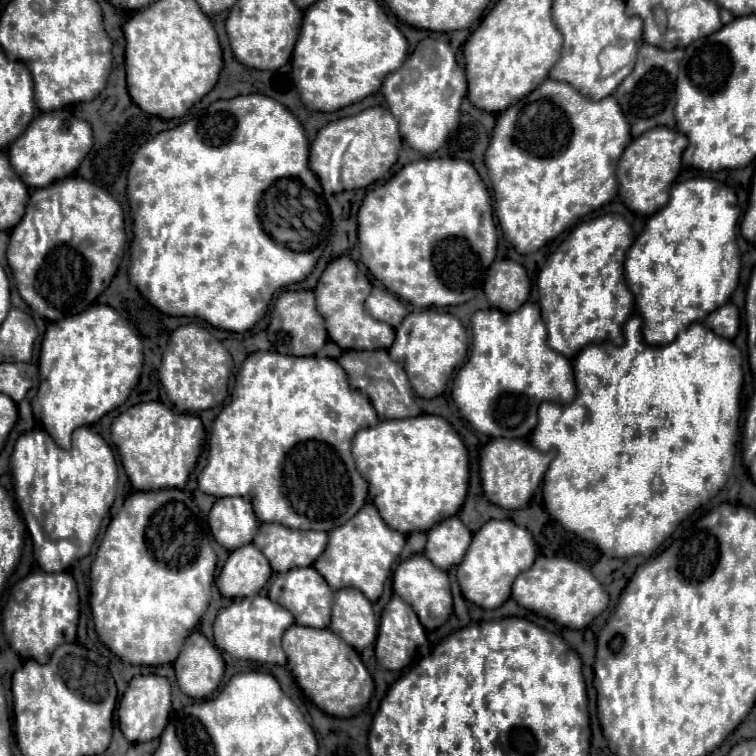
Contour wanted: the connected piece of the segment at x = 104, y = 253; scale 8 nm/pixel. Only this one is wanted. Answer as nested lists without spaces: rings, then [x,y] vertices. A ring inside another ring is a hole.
[[[70,176],[31,192],[22,222],[10,234],[6,256],[24,302],[42,318],[60,320],[84,312],[108,288],[122,262],[124,244],[126,232],[120,204],[96,184],[84,178]],[[30,244],[34,244],[32,250],[28,248]]]

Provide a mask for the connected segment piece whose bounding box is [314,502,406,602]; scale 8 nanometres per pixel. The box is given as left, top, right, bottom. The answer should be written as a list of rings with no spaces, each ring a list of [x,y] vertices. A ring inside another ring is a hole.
[[[368,502],[356,518],[348,520],[344,526],[338,526],[328,534],[328,546],[322,556],[314,562],[314,568],[326,578],[326,582],[338,590],[344,586],[352,586],[360,590],[370,602],[376,602],[382,594],[384,582],[392,572],[394,560],[400,556],[406,544],[406,536],[390,530],[380,518],[376,506]]]

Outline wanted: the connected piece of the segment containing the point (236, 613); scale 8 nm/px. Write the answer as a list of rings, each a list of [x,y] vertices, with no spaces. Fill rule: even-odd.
[[[252,596],[252,598],[238,598],[228,608],[220,610],[214,622],[214,644],[240,660],[252,662],[266,662],[266,664],[286,664],[286,654],[280,646],[282,634],[288,626],[294,624],[294,616],[274,604],[268,596]]]

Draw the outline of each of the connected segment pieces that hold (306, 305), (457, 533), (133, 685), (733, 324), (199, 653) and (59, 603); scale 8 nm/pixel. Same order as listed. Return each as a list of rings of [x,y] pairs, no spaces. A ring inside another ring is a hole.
[[[312,290],[282,292],[272,308],[272,320],[268,326],[268,340],[274,350],[290,356],[314,356],[328,340],[322,316],[316,310],[316,300]]]
[[[452,516],[428,530],[428,542],[424,552],[434,566],[448,570],[450,566],[462,562],[470,540],[472,532],[462,524],[458,516]]]
[[[154,674],[132,678],[118,706],[118,724],[122,734],[130,742],[150,742],[154,738],[160,738],[160,734],[164,732],[164,726],[168,724],[170,706],[172,706],[170,682],[166,678],[154,676]]]
[[[724,304],[720,310],[714,310],[712,314],[706,316],[704,324],[714,332],[720,334],[722,338],[732,340],[738,334],[738,326],[740,326],[740,312],[736,308],[736,304]]]
[[[194,630],[178,660],[174,662],[180,690],[196,700],[202,700],[218,690],[224,676],[224,660],[220,650],[198,630]]]
[[[32,572],[20,580],[4,608],[4,636],[10,642],[10,648],[22,658],[32,658],[40,664],[52,658],[56,646],[76,640],[78,626],[78,590],[70,574],[52,574],[52,572]]]

